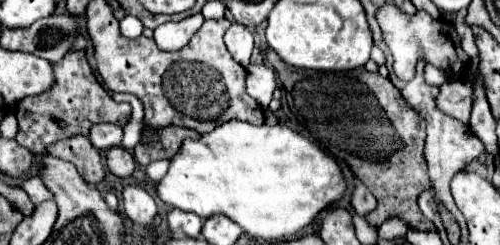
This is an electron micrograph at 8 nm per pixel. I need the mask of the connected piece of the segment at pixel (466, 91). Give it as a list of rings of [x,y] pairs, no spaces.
[[[445,81],[440,86],[436,104],[449,117],[453,115],[453,119],[469,125],[471,103],[473,103],[473,91],[469,81]]]

